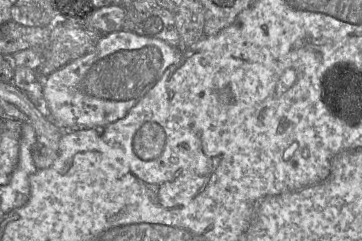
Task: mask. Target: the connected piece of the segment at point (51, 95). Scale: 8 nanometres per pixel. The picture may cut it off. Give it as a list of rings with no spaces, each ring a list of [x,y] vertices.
[[[120,30],[102,35],[92,51],[42,78],[44,110],[63,131],[103,128],[123,118],[155,86],[164,71],[177,61],[180,49],[163,40],[130,31]]]

